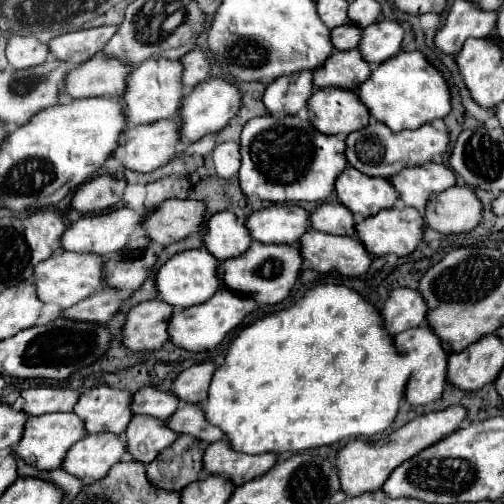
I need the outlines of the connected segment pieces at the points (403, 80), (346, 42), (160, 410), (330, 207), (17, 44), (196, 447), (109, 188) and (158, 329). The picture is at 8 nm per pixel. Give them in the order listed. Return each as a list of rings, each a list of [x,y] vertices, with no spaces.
[[[418,50],[400,52],[382,62],[372,70],[370,78],[358,86],[356,94],[362,104],[366,104],[370,116],[386,124],[390,130],[418,128],[436,118],[444,118],[450,112],[450,92],[444,76],[430,66]]]
[[[342,24],[342,26],[336,26],[330,32],[330,36],[332,36],[332,46],[336,50],[352,50],[352,48],[358,48],[360,28],[350,26],[350,24]]]
[[[154,386],[134,392],[134,414],[148,414],[160,420],[168,420],[178,410],[180,398],[174,392],[162,392]]]
[[[324,202],[310,212],[310,228],[318,232],[336,234],[336,236],[352,236],[354,224],[356,220],[352,212],[342,204],[334,206],[334,204]]]
[[[10,36],[6,58],[14,70],[26,70],[44,64],[48,60],[48,48],[32,36]]]
[[[178,436],[178,440],[162,450],[146,474],[152,484],[164,490],[182,490],[190,482],[198,480],[204,470],[204,444],[194,436]]]
[[[108,174],[96,176],[76,190],[70,206],[82,214],[106,210],[116,202],[120,202],[124,186],[126,186],[124,180],[116,180]]]
[[[148,300],[132,306],[122,326],[122,344],[130,352],[152,352],[160,350],[168,340],[168,318],[172,306],[162,300]]]

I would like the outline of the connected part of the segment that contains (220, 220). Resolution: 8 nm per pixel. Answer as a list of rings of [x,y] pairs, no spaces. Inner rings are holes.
[[[230,210],[214,214],[206,222],[206,228],[208,232],[204,234],[204,248],[216,260],[228,260],[240,256],[252,242],[250,234],[246,232],[246,226],[238,222]]]

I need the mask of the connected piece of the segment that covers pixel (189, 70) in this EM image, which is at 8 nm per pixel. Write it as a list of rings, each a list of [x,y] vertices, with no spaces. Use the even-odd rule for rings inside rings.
[[[192,50],[186,56],[180,58],[184,72],[182,72],[182,84],[186,90],[192,90],[196,84],[204,82],[208,78],[210,72],[210,62],[206,58],[204,52],[200,50]]]

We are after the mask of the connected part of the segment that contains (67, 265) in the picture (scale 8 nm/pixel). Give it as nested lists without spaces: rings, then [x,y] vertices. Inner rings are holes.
[[[54,252],[48,260],[42,260],[34,268],[34,288],[42,304],[58,304],[60,308],[70,308],[84,300],[86,296],[102,288],[102,256],[86,256],[78,252]]]

